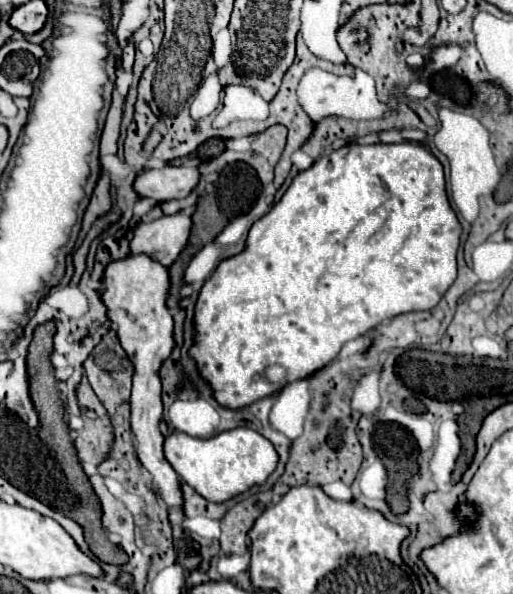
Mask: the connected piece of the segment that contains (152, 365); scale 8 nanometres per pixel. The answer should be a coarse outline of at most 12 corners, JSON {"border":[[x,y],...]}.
{"border":[[149,256],[105,268],[109,320],[137,374],[131,428],[173,526],[185,578],[181,476],[163,452],[159,366],[173,352],[169,268]]}

